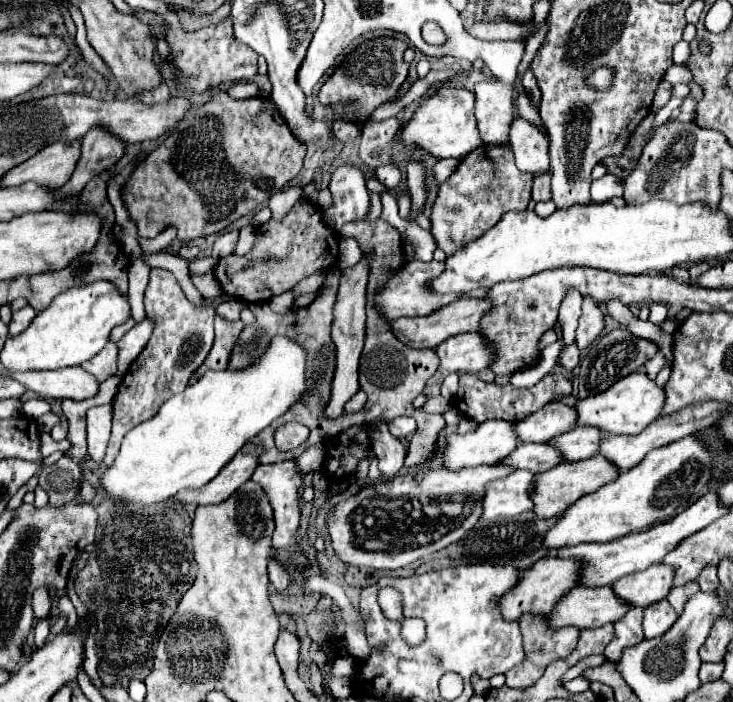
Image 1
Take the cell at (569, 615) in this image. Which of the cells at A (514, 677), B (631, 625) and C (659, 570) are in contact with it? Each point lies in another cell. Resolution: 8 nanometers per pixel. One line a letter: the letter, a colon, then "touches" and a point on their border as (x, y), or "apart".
A: touches (561, 626)
B: touches (622, 616)
C: touches (620, 598)

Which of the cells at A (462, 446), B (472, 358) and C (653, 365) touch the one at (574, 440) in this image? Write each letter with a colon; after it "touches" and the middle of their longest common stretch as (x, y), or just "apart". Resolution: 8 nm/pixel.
A: apart
B: apart
C: apart

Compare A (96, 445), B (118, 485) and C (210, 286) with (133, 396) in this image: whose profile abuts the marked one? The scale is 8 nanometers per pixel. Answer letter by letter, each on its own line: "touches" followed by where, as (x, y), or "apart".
A: touches (110, 432)
B: touches (145, 420)
C: touches (214, 297)

